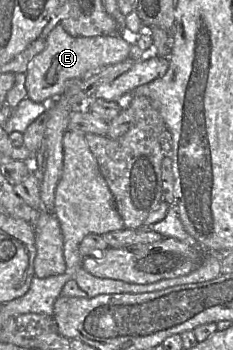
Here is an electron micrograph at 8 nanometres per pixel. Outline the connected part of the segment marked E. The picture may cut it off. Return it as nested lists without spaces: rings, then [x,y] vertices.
[[[57,24],[46,38],[44,49],[29,63],[25,88],[34,102],[48,103],[59,96],[73,79],[83,79],[99,69],[119,63],[132,55],[132,35],[126,29],[118,34],[74,37]]]

